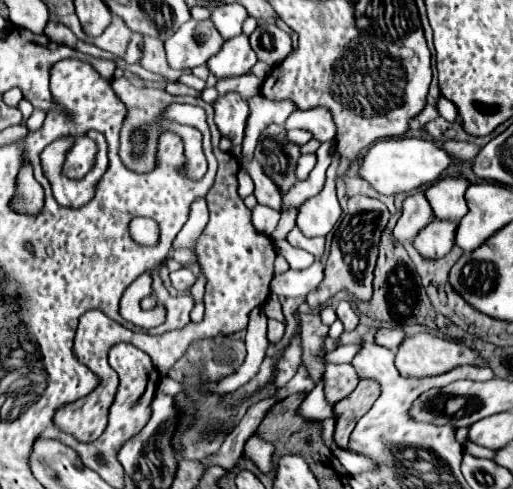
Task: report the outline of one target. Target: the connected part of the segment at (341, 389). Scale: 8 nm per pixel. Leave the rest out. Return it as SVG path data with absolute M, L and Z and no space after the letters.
M325 364L325 396L329 404L349 396L359 384L359 376L351 364Z

